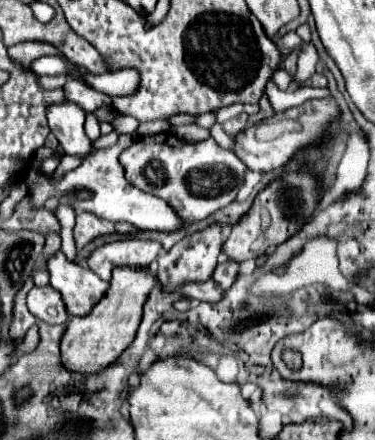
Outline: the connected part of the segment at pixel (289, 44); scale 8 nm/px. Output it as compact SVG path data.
M289 31L285 37L277 39L277 47L279 47L279 51L283 51L283 57L287 57L289 51L297 49L297 45L301 45L301 37L295 31Z

